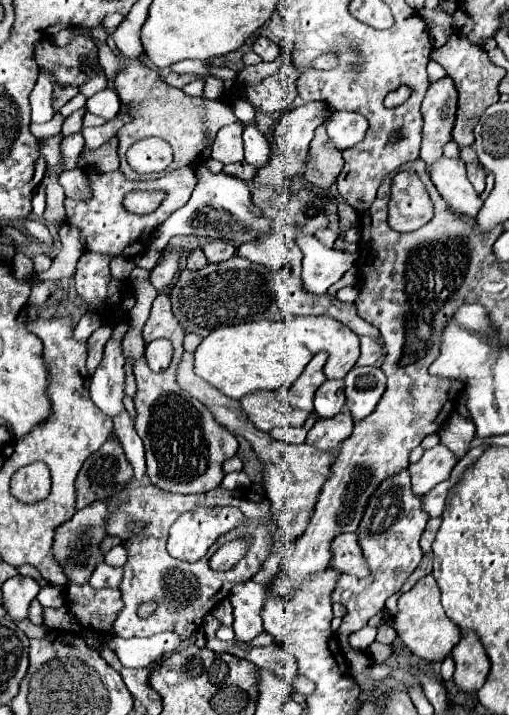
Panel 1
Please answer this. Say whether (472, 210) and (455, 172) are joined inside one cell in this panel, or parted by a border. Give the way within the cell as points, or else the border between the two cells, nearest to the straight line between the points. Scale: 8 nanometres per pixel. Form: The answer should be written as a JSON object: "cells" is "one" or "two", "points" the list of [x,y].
{"cells":"one","points":[[464,202]]}

